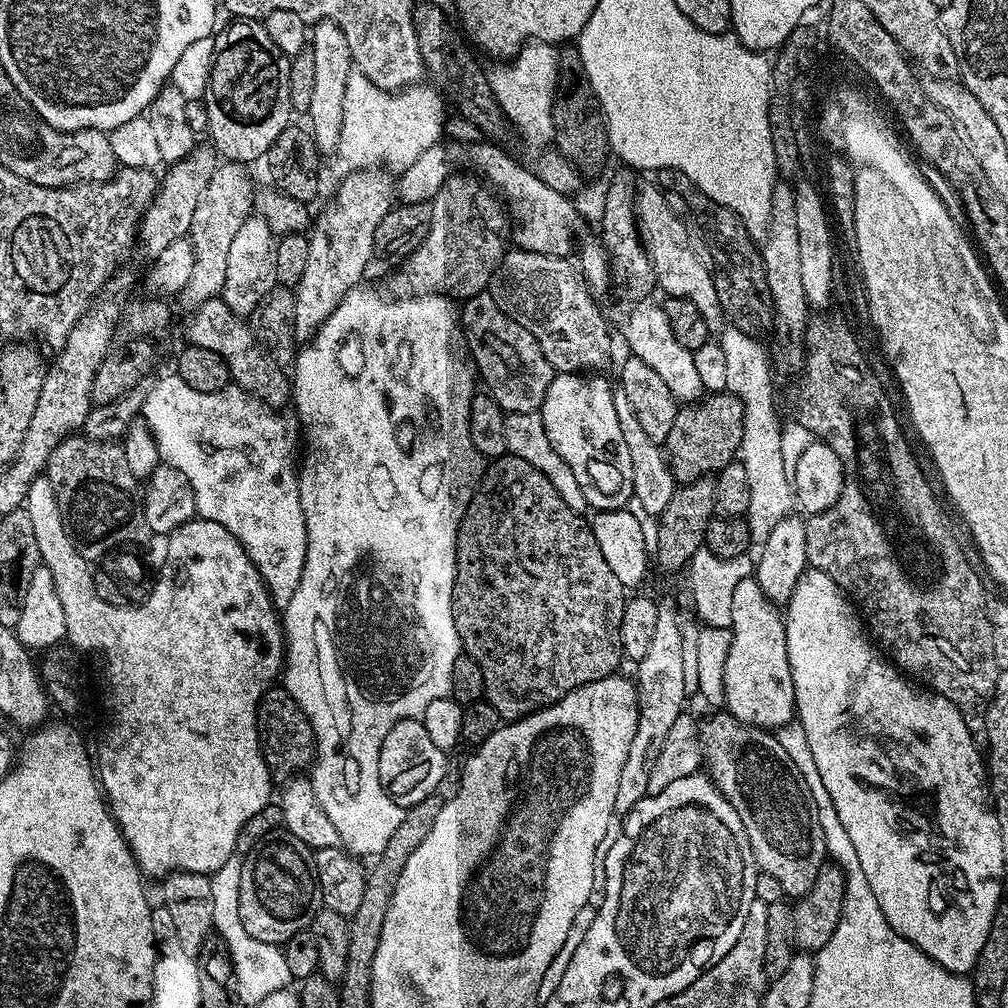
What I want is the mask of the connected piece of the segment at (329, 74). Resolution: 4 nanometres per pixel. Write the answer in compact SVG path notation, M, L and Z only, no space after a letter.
M317 21L309 35L309 47L315 63L314 89L311 95L309 110L306 118L310 120L309 129L312 133L313 142L319 153L335 153L339 147L341 126L342 126L342 101L345 98L346 82L352 75L352 63L349 47L346 43L346 36L340 27L332 21Z

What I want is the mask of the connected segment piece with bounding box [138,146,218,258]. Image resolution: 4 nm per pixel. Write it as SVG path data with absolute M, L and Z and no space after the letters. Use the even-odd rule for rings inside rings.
M197 146L186 158L167 165L168 173L159 177L156 197L140 219L138 250L140 248L148 258L155 258L162 254L162 250L166 250L166 246L170 246L170 242L187 237L190 221L194 218L194 206L198 206L198 198L202 198L206 182L210 182L217 163L218 153L215 148Z

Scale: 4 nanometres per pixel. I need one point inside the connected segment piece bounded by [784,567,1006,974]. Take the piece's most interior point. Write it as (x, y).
(910, 788)

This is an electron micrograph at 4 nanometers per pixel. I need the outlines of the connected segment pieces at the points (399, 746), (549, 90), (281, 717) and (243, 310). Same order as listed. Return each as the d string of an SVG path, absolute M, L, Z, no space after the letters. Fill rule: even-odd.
M423 719L400 720L386 734L380 747L380 781L401 808L413 808L437 791L448 772L448 759L441 748L434 746L430 734L426 734Z
M529 42L507 62L497 64L500 65L488 72L488 81L509 125L528 144L551 145L554 134L552 100L556 97L556 85L560 79L560 53L557 45Z
M273 686L260 699L256 708L256 729L260 735L260 748L264 751L264 761L268 763L268 771L274 774L277 781L283 782L289 776L303 773L313 763L316 735L312 724L296 699L284 687Z
M259 214L249 215L238 226L234 243L230 245L230 255L226 257L226 282L222 299L236 316L248 318L255 313L266 298L266 294L277 287L275 280L275 248L277 241L268 223Z

